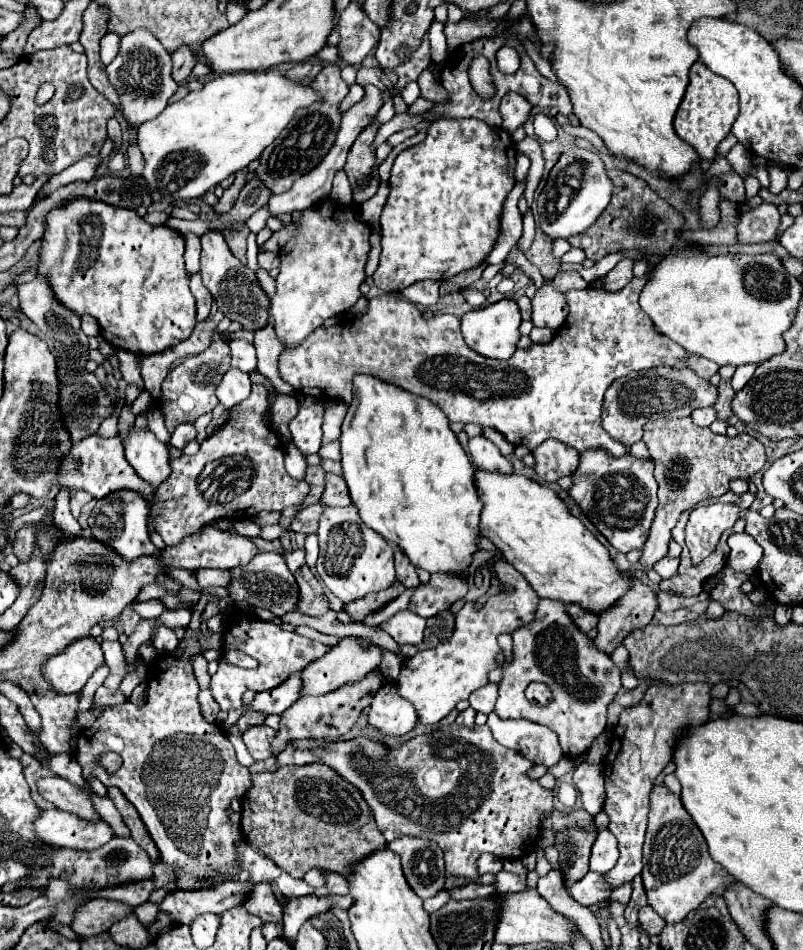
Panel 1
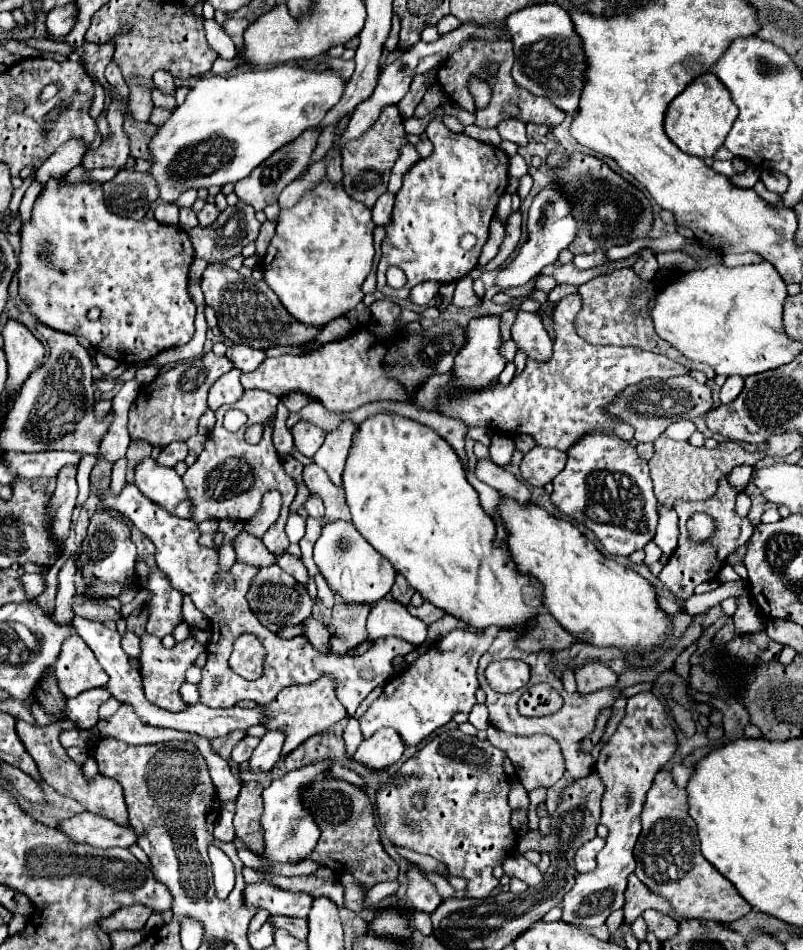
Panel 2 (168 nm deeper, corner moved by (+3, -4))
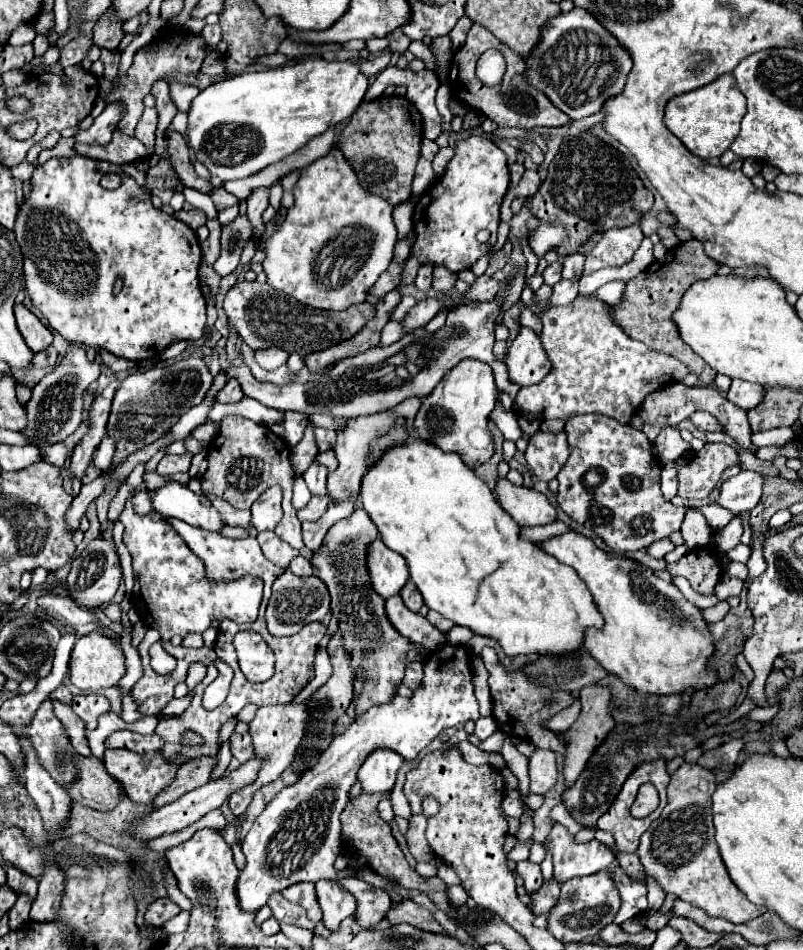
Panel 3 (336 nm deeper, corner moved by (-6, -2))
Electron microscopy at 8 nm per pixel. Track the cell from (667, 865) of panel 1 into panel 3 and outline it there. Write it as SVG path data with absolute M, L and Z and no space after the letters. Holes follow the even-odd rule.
M683 764L671 774L671 782L667 786L667 806L661 816L649 826L649 830L641 836L641 844L637 854L645 872L657 880L657 884L677 898L703 908L709 916L725 918L729 922L741 924L749 922L767 908L755 906L745 898L745 894L733 884L727 874L727 868L719 856L715 844L715 828L711 820L711 794L719 782L723 782L731 772L705 770L697 764Z

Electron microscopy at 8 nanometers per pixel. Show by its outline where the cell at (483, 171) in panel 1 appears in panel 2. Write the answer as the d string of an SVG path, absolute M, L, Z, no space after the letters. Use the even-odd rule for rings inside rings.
M434 118L428 124L428 138L434 144L434 152L408 170L396 194L392 220L386 224L386 240L382 242L382 258L378 264L378 290L390 298L408 298L412 286L426 280L446 284L468 276L478 264L480 250L488 240L490 220L508 182L506 154L500 148L466 134L450 132L442 124L442 118ZM464 234L476 236L478 242L472 250L460 246ZM390 266L404 270L408 278L404 288L394 290L386 284L386 270Z

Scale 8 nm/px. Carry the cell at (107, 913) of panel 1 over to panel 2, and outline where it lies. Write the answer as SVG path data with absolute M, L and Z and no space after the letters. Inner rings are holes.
M142 904L126 906L126 908L120 908L118 912L114 912L112 916L104 918L100 922L100 926L108 934L116 932L116 930L142 930L152 912L154 912L152 908L142 906Z

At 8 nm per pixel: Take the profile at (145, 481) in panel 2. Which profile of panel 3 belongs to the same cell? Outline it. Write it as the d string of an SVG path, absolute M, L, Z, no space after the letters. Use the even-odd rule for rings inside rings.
M169 480L151 492L153 510L167 518L179 518L187 524L213 532L219 532L225 526L219 518L219 512L211 506L211 500L207 496L191 492L189 486L183 486L181 482Z

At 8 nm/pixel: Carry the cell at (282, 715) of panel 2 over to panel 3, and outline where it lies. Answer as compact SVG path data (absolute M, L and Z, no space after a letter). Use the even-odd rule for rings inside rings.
M307 698L305 702L289 702L289 704L275 704L275 706L261 706L257 710L257 716L255 720L249 724L251 726L251 736L253 736L253 746L255 746L255 754L265 758L265 766L261 768L257 780L251 784L251 786L245 786L243 790L235 792L231 798L229 798L229 808L235 816L243 814L247 810L253 798L253 792L273 780L277 780L281 776L283 770L287 770L293 760L297 758L297 750L299 750L299 744L301 740L305 738L305 730L309 726L309 720L311 720L311 700Z

